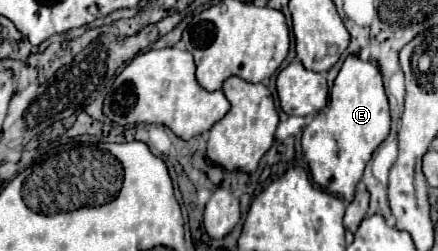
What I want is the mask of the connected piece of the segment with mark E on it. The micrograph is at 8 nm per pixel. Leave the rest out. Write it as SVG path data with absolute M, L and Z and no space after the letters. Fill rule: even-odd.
M348 55L334 79L330 91L330 101L302 133L302 151L308 161L312 179L316 185L324 187L328 193L354 199L356 183L360 181L366 163L370 161L374 149L390 133L390 113L388 97L384 93L382 73L376 61L362 61L358 55Z

